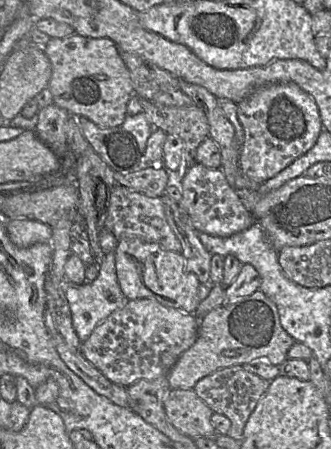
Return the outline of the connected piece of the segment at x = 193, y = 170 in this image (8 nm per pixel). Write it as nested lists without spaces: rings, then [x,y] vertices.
[[[195,163],[183,177],[180,189],[182,198],[179,206],[187,213],[198,232],[228,237],[249,228],[255,222],[242,195],[228,184],[222,169],[210,169]]]

